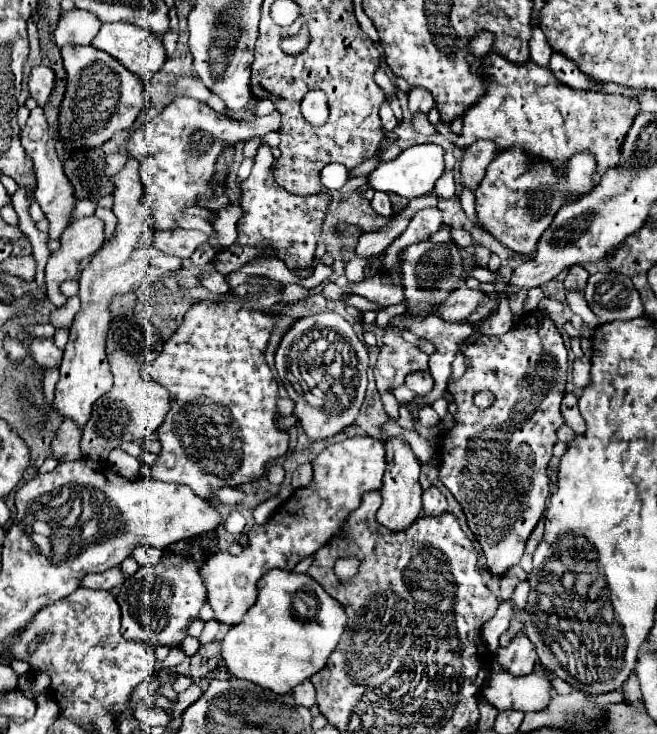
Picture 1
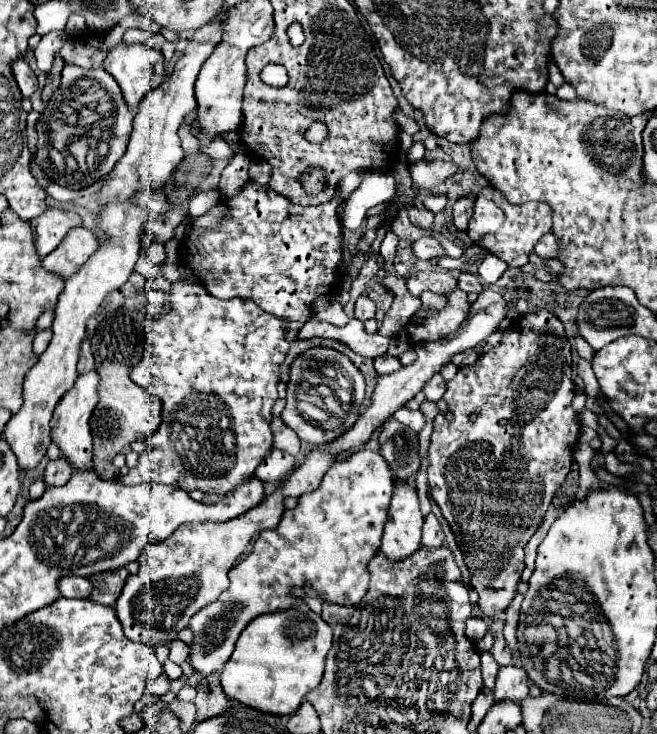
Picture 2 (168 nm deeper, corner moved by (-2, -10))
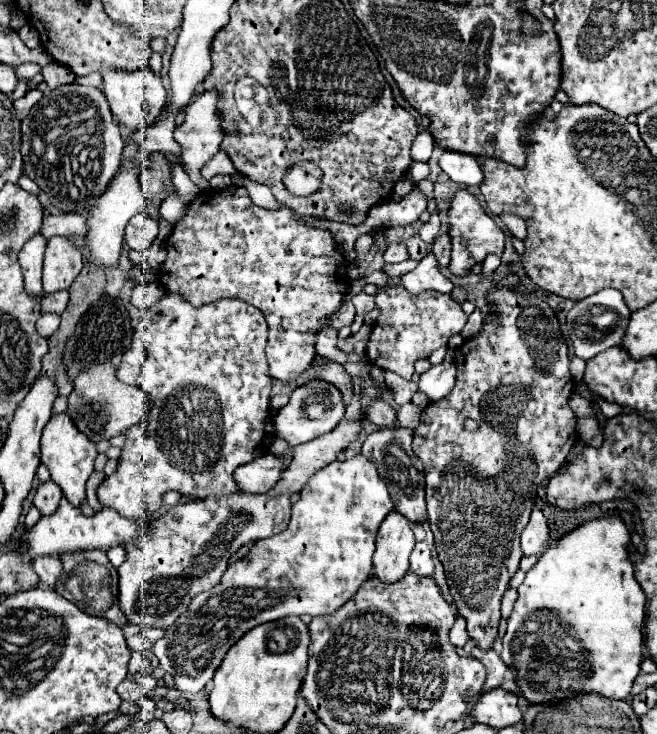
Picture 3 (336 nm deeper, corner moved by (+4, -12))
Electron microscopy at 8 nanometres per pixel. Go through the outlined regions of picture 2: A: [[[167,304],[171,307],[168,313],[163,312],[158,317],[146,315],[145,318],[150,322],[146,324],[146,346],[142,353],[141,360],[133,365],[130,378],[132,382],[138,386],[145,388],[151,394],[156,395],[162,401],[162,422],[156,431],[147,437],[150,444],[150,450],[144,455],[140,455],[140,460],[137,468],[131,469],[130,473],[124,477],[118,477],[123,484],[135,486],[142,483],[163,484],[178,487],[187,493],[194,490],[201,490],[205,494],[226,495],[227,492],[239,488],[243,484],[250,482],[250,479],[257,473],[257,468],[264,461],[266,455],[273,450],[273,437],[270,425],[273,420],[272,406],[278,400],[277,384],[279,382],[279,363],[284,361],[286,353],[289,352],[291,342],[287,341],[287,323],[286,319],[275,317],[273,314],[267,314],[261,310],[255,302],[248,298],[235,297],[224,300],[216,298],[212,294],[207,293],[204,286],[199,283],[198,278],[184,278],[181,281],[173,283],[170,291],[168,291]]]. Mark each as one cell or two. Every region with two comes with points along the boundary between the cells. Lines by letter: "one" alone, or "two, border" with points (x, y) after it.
A: one

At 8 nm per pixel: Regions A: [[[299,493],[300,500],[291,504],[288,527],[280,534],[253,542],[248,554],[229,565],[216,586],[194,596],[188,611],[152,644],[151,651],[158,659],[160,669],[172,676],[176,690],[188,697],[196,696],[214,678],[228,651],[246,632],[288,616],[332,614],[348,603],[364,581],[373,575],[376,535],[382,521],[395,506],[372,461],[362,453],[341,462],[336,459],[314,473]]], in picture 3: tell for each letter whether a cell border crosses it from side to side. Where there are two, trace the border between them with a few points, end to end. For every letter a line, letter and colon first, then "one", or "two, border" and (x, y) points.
A: one

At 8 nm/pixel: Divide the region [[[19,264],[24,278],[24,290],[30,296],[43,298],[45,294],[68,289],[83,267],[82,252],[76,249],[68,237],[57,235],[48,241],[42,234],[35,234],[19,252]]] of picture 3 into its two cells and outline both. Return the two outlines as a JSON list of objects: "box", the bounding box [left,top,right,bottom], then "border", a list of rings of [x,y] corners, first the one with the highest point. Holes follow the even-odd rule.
[{"box":[19,234,46,298],"border":[[[35,234],[19,252],[19,264],[24,278],[24,290],[30,296],[43,298],[42,283],[43,257],[46,240],[42,234]]]},{"box":[42,237,83,294],"border":[[[68,237],[49,238],[43,257],[42,283],[45,294],[68,289],[83,267],[82,252]]]}]

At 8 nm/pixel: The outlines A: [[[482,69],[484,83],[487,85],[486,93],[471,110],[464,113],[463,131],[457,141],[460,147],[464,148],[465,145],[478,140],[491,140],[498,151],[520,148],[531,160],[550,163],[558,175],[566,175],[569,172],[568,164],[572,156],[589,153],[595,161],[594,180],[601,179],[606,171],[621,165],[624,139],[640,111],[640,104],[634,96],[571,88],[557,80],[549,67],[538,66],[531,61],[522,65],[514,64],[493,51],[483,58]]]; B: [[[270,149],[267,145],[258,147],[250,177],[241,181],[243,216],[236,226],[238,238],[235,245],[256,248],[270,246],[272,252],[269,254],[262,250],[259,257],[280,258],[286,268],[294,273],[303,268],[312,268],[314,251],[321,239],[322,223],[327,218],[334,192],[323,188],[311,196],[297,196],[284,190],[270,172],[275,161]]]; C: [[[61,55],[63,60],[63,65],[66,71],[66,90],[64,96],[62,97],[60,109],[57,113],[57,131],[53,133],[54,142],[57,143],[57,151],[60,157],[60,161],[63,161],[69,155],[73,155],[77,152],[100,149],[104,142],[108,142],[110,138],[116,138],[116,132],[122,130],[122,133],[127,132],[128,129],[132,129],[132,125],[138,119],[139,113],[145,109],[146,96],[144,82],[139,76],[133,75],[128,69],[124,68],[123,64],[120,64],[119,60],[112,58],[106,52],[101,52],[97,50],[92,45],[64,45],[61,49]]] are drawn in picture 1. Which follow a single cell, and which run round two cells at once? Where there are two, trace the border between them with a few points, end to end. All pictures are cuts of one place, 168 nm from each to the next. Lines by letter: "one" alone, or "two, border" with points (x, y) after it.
A: one
B: one
C: one

